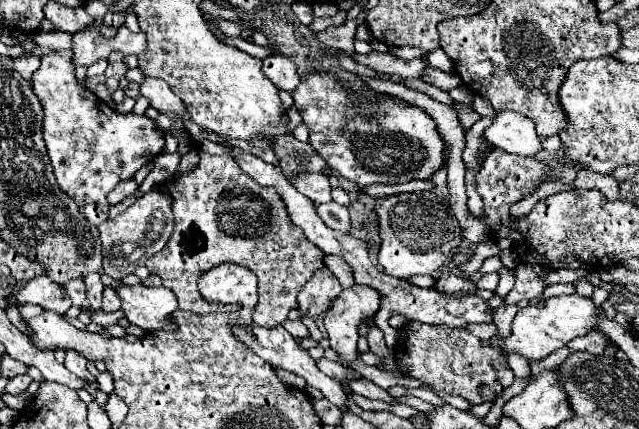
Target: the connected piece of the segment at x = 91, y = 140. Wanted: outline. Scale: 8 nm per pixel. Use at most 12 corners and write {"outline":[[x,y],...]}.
{"outline":[[73,51],[31,77],[55,179],[91,225],[165,147],[79,85]]}

